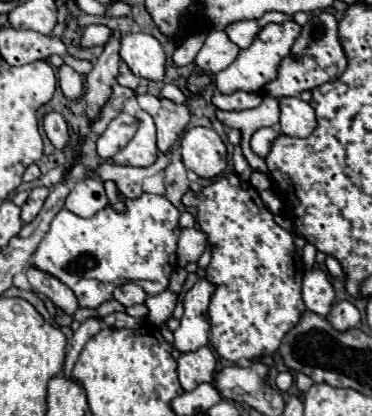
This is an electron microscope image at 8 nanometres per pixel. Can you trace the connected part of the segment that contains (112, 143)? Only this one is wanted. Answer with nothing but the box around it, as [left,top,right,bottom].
[96,112,138,160]

